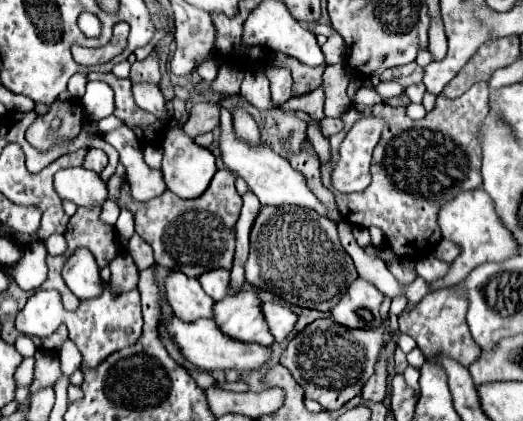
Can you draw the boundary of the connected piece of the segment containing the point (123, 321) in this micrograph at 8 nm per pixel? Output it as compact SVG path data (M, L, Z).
M104 284L104 292L100 298L82 300L76 312L68 312L64 318L68 328L68 338L76 344L82 354L80 370L90 370L100 366L112 352L134 346L142 336L142 310L140 310L140 294L138 290L124 292L120 296L112 296L108 284Z

